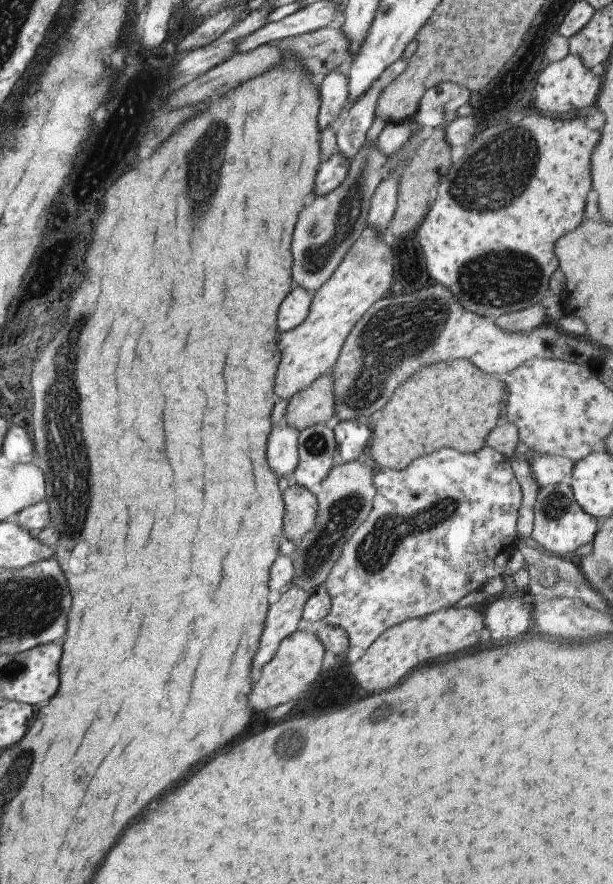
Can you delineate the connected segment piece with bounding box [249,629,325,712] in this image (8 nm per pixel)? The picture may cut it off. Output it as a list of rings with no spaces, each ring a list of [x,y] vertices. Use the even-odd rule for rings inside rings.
[[[298,630],[281,640],[275,654],[260,668],[260,678],[253,684],[249,694],[249,702],[255,711],[267,712],[279,704],[289,702],[301,696],[317,677],[321,674],[321,658],[325,654],[325,647],[316,632]]]

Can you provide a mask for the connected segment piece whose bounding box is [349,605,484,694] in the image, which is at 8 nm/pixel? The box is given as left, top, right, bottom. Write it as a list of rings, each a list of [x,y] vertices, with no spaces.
[[[474,605],[468,607],[440,608],[421,618],[405,619],[387,630],[383,630],[377,638],[355,660],[349,664],[349,672],[357,685],[366,692],[381,692],[405,678],[415,666],[431,662],[443,654],[457,654],[461,650],[473,648],[483,631],[482,614],[475,610]]]

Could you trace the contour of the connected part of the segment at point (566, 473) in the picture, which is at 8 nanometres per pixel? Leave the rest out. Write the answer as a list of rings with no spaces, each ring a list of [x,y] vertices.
[[[540,455],[529,460],[531,476],[538,488],[568,481],[572,475],[574,463],[569,458],[555,455]]]

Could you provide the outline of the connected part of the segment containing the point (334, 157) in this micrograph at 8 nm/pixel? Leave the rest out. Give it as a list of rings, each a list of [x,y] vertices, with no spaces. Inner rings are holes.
[[[334,150],[331,156],[319,163],[319,170],[315,174],[315,184],[313,184],[313,194],[323,196],[339,186],[347,176],[349,166],[350,161]]]

